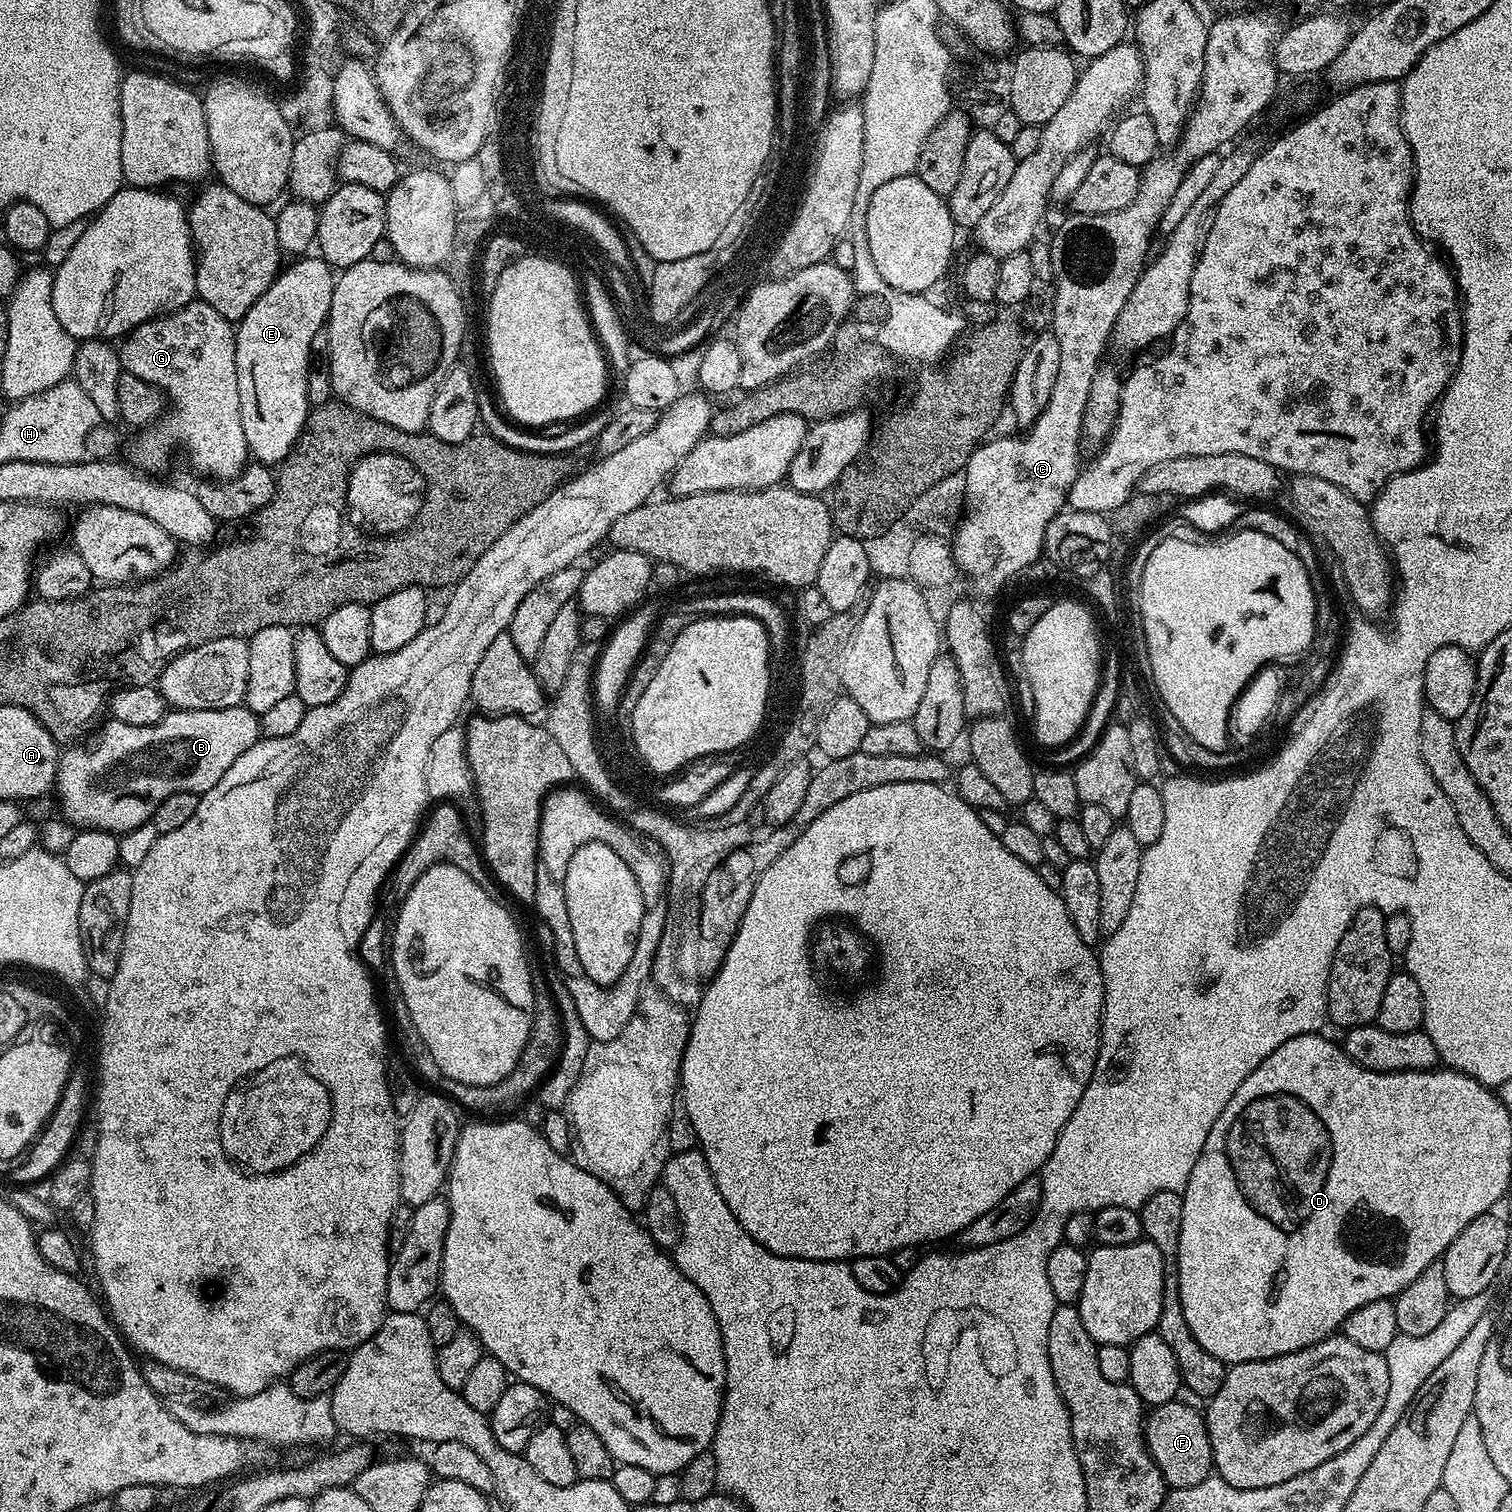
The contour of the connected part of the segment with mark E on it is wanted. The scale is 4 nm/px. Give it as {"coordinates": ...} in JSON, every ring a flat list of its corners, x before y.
{"coordinates":[[308,254,297,260,300,260,297,264,289,268,287,265,281,271,266,294,262,294,262,298,258,298,258,302,254,302,254,306,250,306,248,313,238,321,236,328,236,369,242,431,246,433,246,446,251,459,269,466,279,465,287,458,308,421,308,359,313,359,314,334,325,327,332,301,332,265,316,254]]}

